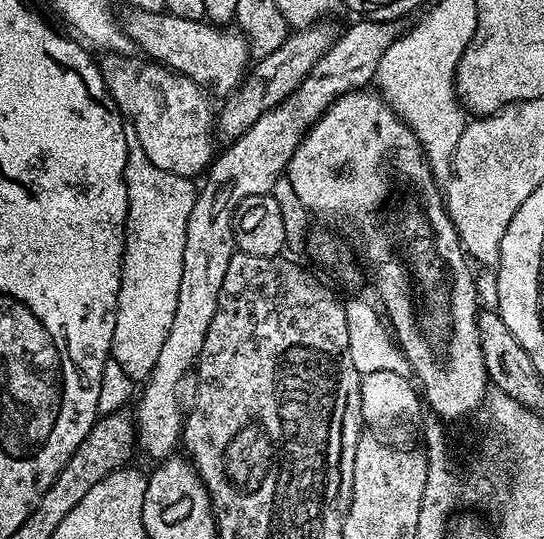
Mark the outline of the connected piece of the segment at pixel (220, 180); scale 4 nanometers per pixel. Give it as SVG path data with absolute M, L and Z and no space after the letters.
M388 20L356 21L349 29L338 35L337 41L315 62L311 74L303 78L301 85L287 97L281 104L277 104L255 126L251 126L239 139L232 141L225 153L218 155L207 169L204 177L205 185L200 185L195 206L191 206L191 218L187 218L187 238L183 242L183 278L179 282L179 302L175 302L175 322L171 322L171 330L167 334L167 342L163 342L163 350L159 350L159 358L155 366L148 369L147 384L143 394L138 395L137 410L133 412L137 426L138 447L145 450L154 460L162 460L171 456L176 451L176 444L180 443L184 429L183 407L179 403L179 384L184 375L191 372L196 365L198 356L203 350L203 342L207 338L207 330L211 330L211 318L215 318L215 310L219 306L219 294L223 290L223 277L227 274L227 266L231 262L235 251L233 242L233 218L237 207L247 198L252 196L267 196L274 191L277 179L282 179L283 173L288 169L289 160L295 154L295 150L305 139L306 132L313 127L326 110L333 105L339 96L345 96L348 92L356 92L364 89L365 84L376 77L383 61L388 57L389 47L397 41L403 28L400 23Z

